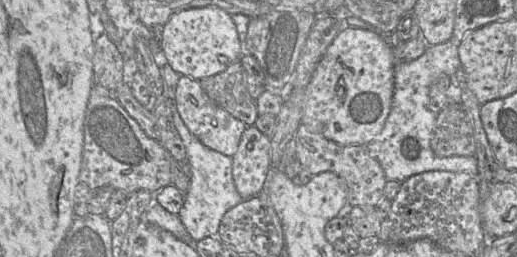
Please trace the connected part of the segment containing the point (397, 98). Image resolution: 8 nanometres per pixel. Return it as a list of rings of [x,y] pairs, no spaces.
[[[445,42],[427,46],[423,55],[411,61],[397,60],[394,66],[392,105],[382,131],[366,147],[381,165],[388,180],[403,182],[426,171],[451,171],[478,176],[476,156],[439,157],[431,149],[432,131],[437,114],[428,108],[429,89],[440,76],[450,77],[450,85],[459,85],[456,71],[461,67],[458,46]]]

